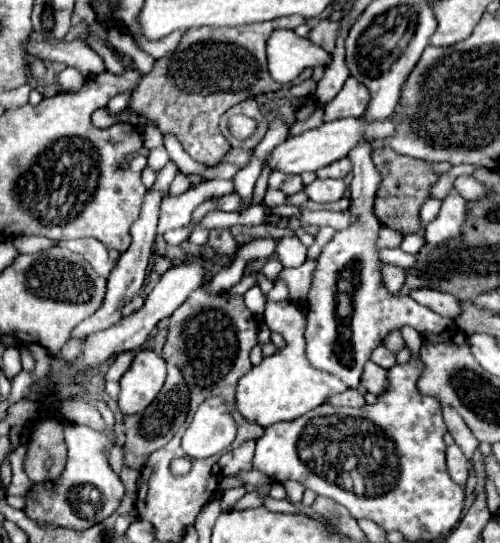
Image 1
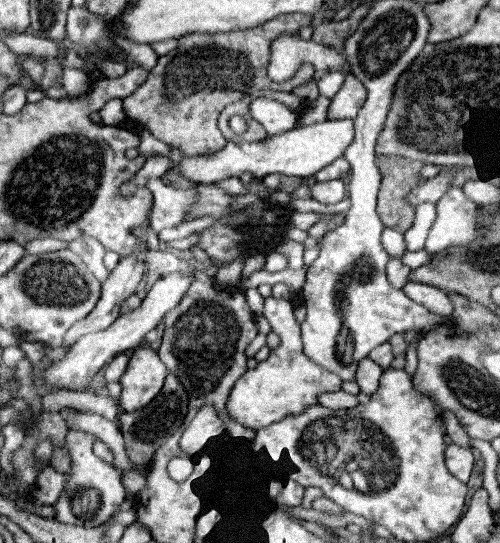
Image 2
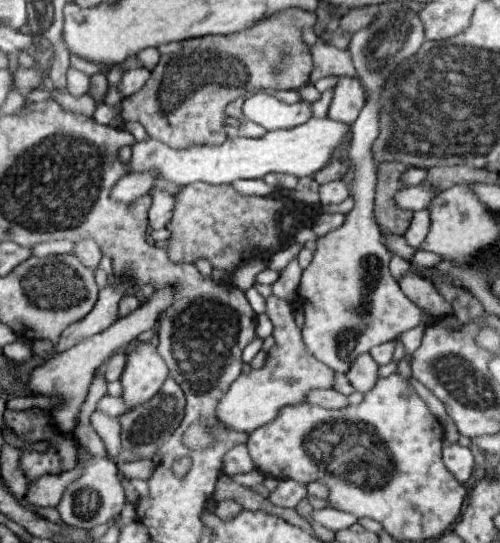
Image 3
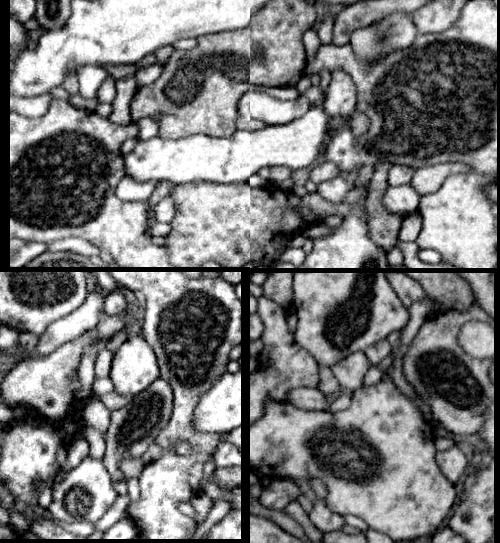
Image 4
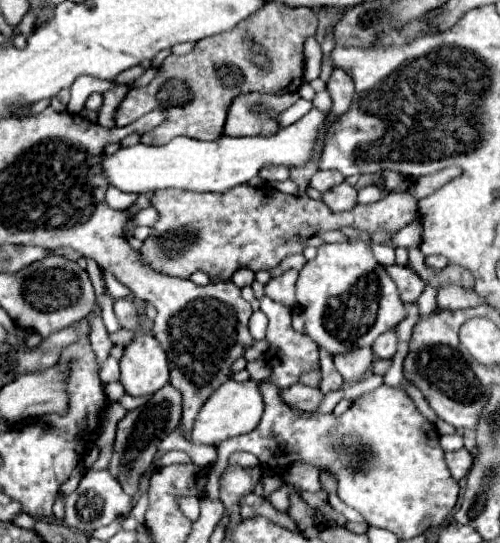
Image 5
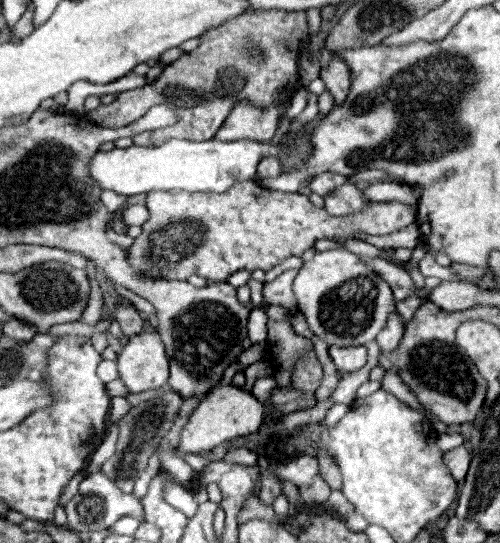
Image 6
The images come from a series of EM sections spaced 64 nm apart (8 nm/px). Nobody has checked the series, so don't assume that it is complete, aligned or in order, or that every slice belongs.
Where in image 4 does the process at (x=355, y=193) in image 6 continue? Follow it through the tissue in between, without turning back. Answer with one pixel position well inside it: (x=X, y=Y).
(x=336, y=191)

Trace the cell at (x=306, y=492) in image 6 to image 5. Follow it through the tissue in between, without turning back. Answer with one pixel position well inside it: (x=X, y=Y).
(x=315, y=501)

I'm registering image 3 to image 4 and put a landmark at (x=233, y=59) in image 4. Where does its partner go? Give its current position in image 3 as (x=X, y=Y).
(x=224, y=64)

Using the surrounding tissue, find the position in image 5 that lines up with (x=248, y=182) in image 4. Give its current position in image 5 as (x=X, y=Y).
(x=239, y=187)

